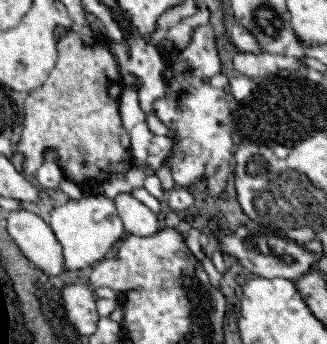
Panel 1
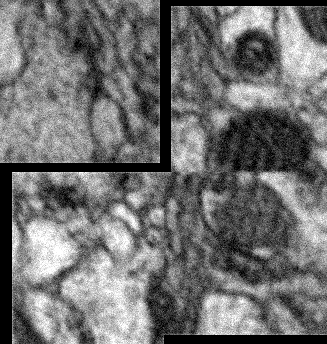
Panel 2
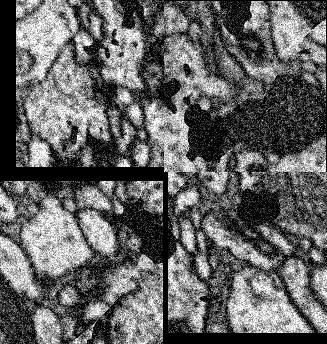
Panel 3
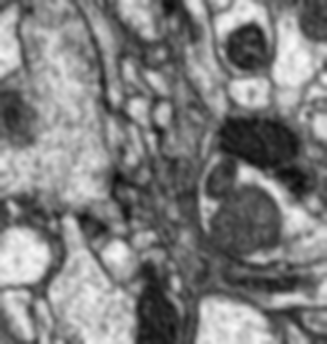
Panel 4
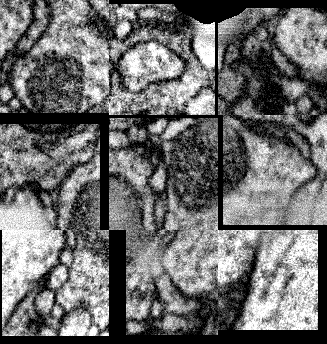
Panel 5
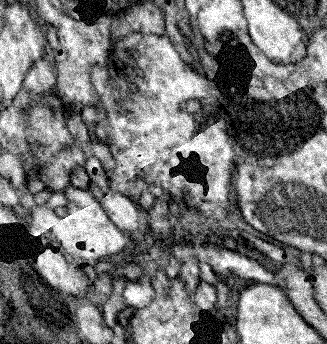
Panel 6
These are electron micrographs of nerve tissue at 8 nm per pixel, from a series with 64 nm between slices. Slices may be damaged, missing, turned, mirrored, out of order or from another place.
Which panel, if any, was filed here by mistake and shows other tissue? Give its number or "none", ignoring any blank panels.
5

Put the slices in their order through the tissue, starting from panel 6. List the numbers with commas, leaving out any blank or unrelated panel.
6, 3, 1, 2, 4

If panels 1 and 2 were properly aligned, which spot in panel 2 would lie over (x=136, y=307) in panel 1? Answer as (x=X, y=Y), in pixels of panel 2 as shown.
(x=104, y=320)

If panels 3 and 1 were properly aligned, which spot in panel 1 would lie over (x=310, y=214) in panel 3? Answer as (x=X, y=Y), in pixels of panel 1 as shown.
(x=314, y=220)

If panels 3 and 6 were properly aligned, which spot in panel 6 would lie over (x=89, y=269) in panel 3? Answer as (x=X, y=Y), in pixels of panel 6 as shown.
(x=120, y=255)

